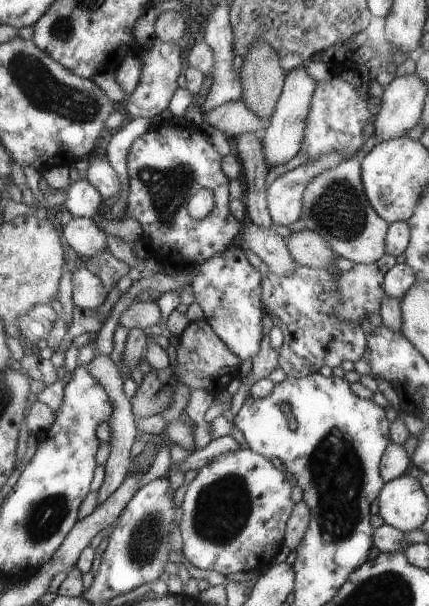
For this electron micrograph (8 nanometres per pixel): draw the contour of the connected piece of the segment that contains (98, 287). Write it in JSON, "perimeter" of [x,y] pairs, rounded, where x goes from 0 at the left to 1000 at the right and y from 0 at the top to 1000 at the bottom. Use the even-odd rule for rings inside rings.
{"perimeter":[[[182,436],[166,454],[166,493],[172,505],[219,513],[247,495],[249,480],[226,454]]]}

